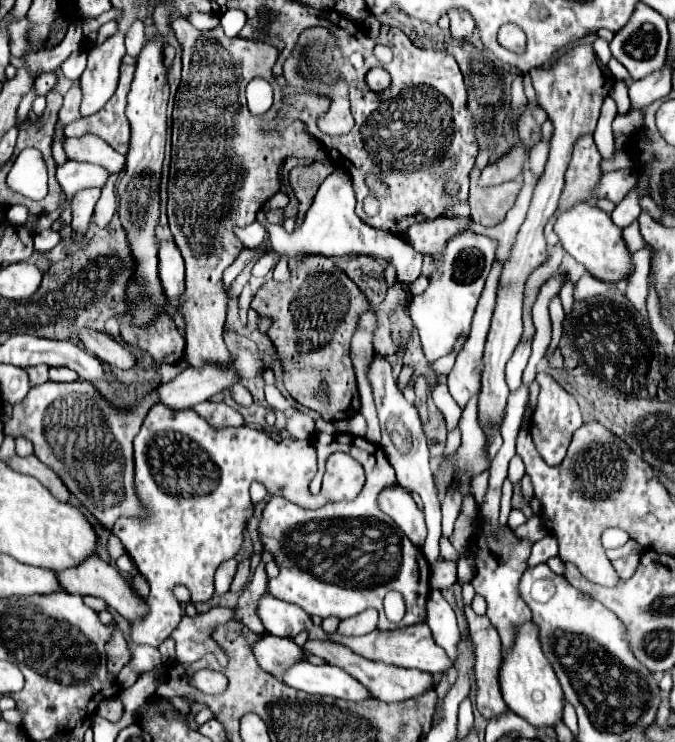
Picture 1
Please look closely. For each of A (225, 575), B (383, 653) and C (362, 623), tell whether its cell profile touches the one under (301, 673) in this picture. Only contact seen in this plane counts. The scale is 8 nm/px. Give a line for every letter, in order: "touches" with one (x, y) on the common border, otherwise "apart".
A: apart
B: apart
C: apart

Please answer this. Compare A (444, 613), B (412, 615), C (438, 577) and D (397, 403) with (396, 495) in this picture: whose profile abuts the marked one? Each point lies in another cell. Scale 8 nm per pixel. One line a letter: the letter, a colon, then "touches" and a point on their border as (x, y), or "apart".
A: apart
B: touches (392, 518)
C: apart
D: touches (425, 526)

